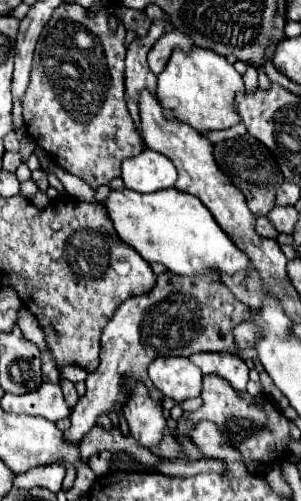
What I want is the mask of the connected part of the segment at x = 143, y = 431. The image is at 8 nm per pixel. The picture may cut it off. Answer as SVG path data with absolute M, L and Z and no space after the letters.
M139 383L129 403L125 405L125 419L129 423L131 435L145 447L161 445L165 431L165 417L161 413L161 405L155 403L147 389Z

